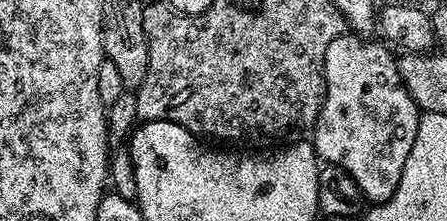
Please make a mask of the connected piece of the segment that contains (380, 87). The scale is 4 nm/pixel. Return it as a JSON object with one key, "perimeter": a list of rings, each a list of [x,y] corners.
{"perimeter":[[[344,35],[333,39],[325,51],[323,78],[327,87],[323,90],[323,102],[313,126],[313,144],[320,162],[349,171],[368,202],[387,201],[401,183],[401,171],[405,171],[409,151],[413,151],[421,116],[419,106],[403,86],[396,54],[382,40]]]}

